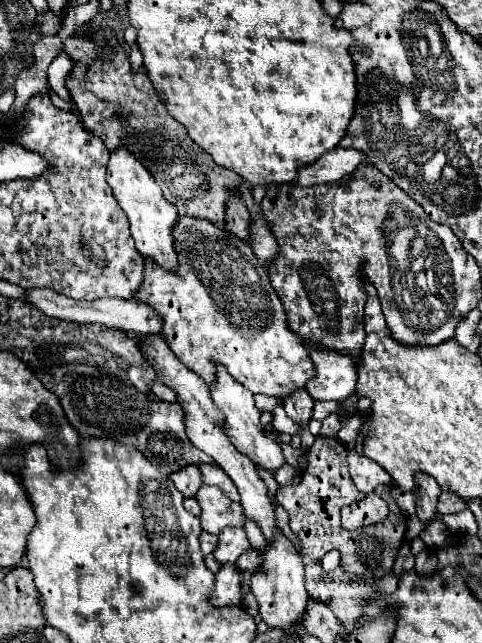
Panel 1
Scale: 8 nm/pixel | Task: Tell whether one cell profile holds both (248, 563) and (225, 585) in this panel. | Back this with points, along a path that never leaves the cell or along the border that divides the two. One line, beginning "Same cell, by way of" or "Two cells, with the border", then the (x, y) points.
Two cells, with the border (235, 564), (242, 571), (242, 578), (244, 584)

